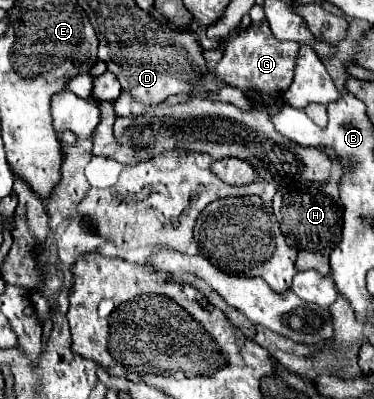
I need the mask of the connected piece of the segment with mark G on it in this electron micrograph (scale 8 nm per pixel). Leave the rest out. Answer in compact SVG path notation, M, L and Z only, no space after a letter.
M252 23L246 33L230 39L226 45L226 53L222 61L216 65L214 75L218 77L220 83L232 85L242 91L268 93L278 96L290 87L290 81L294 77L294 67L296 67L296 53L298 53L298 43L296 41L280 41L270 33L268 23Z

